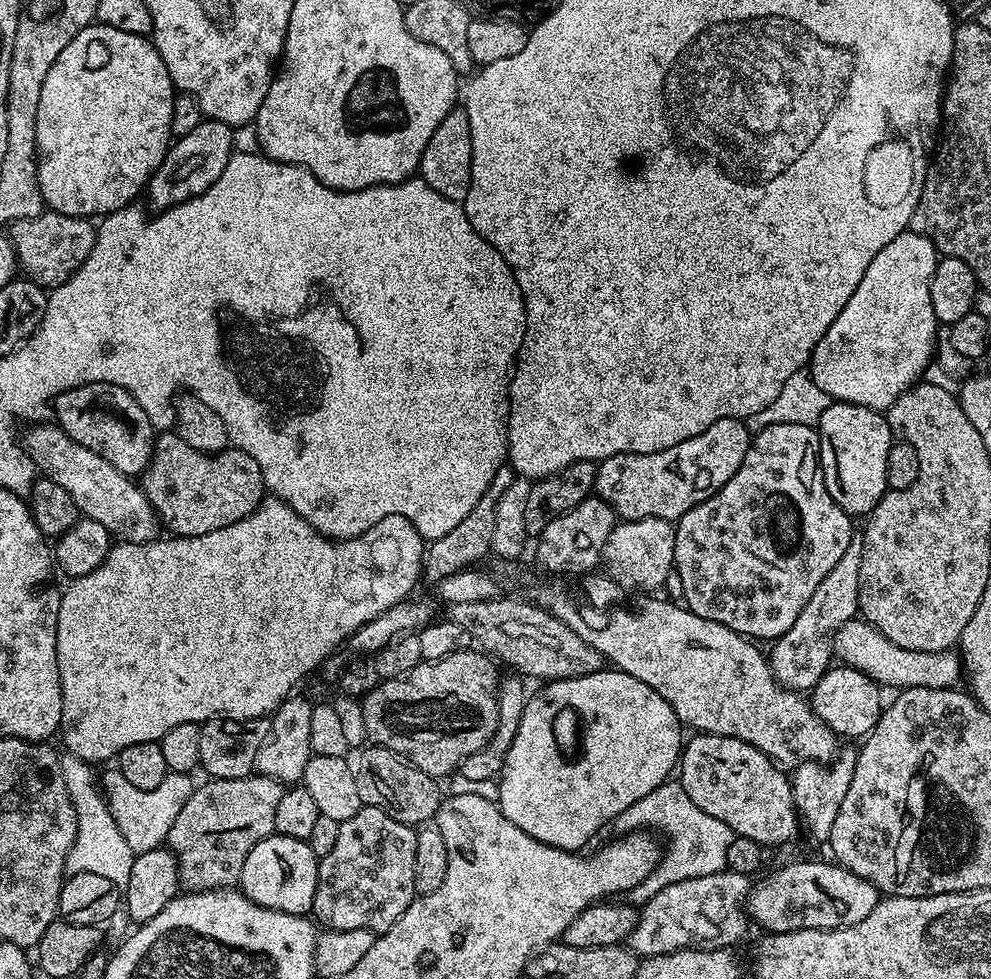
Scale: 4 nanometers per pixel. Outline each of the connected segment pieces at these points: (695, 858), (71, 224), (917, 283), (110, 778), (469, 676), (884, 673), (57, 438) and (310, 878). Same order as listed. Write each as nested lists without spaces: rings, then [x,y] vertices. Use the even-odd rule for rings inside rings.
[[[676,780],[665,781],[662,786],[646,794],[646,797],[634,802],[634,806],[626,806],[626,810],[616,816],[614,828],[620,834],[639,832],[643,828],[660,830],[666,834],[668,840],[667,844],[665,838],[664,851],[655,870],[642,883],[632,888],[630,900],[636,906],[643,906],[654,894],[675,882],[723,873],[728,850],[735,837],[735,833],[724,822],[694,805],[685,788]]]
[[[45,210],[41,216],[16,221],[11,225],[10,239],[16,251],[19,271],[45,290],[57,288],[86,262],[92,253],[97,231],[97,225],[91,219],[51,210]]]
[[[911,230],[898,234],[894,242],[882,246],[882,250],[874,254],[874,262],[866,266],[866,274],[862,274],[858,290],[850,294],[850,302],[842,306],[838,318],[830,322],[830,330],[822,334],[818,346],[814,346],[812,351],[811,378],[818,390],[828,395],[829,401],[857,404],[873,408],[876,412],[884,412],[923,377],[928,365],[933,363],[938,345],[938,321],[934,306],[930,306],[930,278],[936,269],[937,259],[938,253],[932,239]]]
[[[112,770],[99,777],[98,783],[104,793],[104,800],[108,804],[110,814],[114,814],[114,822],[118,822],[118,830],[126,838],[133,854],[154,850],[167,841],[170,826],[174,826],[174,818],[178,818],[182,806],[190,798],[194,787],[193,777],[186,772],[169,772],[162,783],[154,790],[138,790],[118,770]]]
[[[472,651],[455,652],[441,660],[425,660],[398,678],[380,680],[376,688],[362,698],[364,728],[368,731],[368,740],[373,745],[396,752],[426,775],[435,778],[451,777],[463,760],[474,754],[474,750],[482,750],[482,746],[494,738],[494,730],[498,726],[501,677],[496,676],[497,665],[493,657],[483,651]]]
[[[863,618],[847,620],[832,638],[832,650],[837,661],[847,667],[864,672],[881,686],[889,684],[892,690],[905,688],[956,688],[962,680],[962,660],[955,651],[923,652],[902,650],[894,646],[886,634],[882,634]]]
[[[36,422],[29,428],[32,429],[28,433],[23,433],[22,443],[36,464],[37,473],[58,482],[58,486],[74,498],[74,506],[78,506],[83,519],[106,526],[108,535],[120,542],[145,544],[161,535],[162,525],[154,506],[150,506],[143,487],[133,477],[122,474],[122,470],[114,470],[114,466],[94,454],[94,450],[78,446],[78,442],[55,423]]]
[[[273,834],[258,842],[258,846],[246,854],[238,888],[244,897],[258,906],[291,916],[303,916],[312,911],[319,869],[318,857],[314,850],[310,850],[306,840]]]

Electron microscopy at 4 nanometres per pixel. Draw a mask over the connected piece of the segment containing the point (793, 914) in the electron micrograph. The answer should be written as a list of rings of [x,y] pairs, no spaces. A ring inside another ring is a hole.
[[[800,860],[770,873],[757,884],[755,881],[748,893],[746,912],[768,934],[797,932],[803,928],[845,928],[862,922],[881,899],[873,884],[835,862]]]

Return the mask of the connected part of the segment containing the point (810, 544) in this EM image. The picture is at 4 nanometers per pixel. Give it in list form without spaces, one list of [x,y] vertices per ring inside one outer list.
[[[801,424],[766,426],[761,432],[753,435],[752,444],[746,450],[746,458],[742,458],[742,466],[738,466],[738,474],[734,474],[734,478],[730,478],[730,482],[726,482],[726,486],[722,486],[720,492],[706,498],[706,502],[694,506],[686,515],[675,521],[674,576],[675,579],[680,579],[680,588],[684,591],[683,603],[694,614],[698,614],[698,618],[718,622],[740,636],[749,637],[756,642],[761,642],[760,640],[775,642],[786,634],[786,630],[790,630],[790,626],[794,626],[794,622],[798,622],[798,614],[802,614],[802,606],[810,602],[810,594],[818,590],[818,582],[822,582],[822,578],[826,578],[826,574],[834,570],[838,558],[846,554],[846,546],[850,546],[850,542],[854,539],[852,524],[854,524],[853,517],[844,512],[842,506],[838,506],[826,490],[826,482],[820,469],[819,431],[813,426]]]

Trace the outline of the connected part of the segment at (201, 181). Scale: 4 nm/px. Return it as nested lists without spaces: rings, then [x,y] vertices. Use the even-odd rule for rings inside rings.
[[[204,118],[194,130],[179,137],[148,182],[146,196],[149,196],[153,209],[173,208],[209,189],[222,176],[229,158],[234,155],[234,136],[235,131],[228,124]]]

